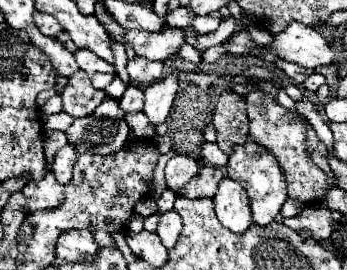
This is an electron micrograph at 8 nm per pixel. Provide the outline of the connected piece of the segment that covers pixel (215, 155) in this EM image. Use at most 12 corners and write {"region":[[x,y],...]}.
{"region":[[204,143],[202,159],[206,163],[226,167],[228,157],[216,143]]}

